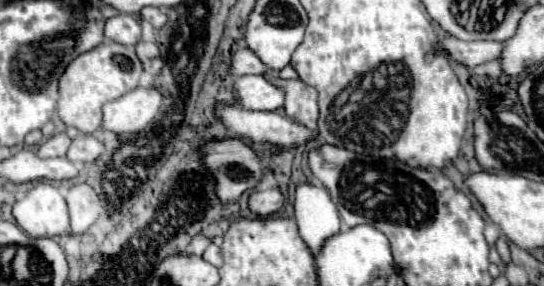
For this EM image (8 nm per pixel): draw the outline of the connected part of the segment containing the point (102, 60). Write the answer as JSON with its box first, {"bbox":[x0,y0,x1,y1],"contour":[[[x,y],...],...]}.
{"bbox":[58,41,142,133],"contour":[[[114,41],[102,43],[88,53],[78,55],[64,71],[60,79],[58,115],[64,125],[76,127],[82,133],[94,133],[102,127],[102,105],[114,101],[124,93],[138,87],[142,75],[142,63],[134,53],[134,47],[118,45]]]}

